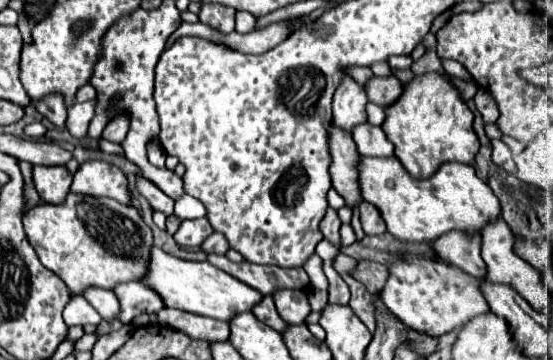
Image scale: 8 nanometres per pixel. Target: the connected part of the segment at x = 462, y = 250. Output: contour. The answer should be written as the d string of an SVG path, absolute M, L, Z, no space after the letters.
M444 233L444 237L438 237L438 241L432 241L430 247L446 261L466 269L470 275L482 279L486 273L486 263L480 255L482 235L478 237L466 237L464 233Z

